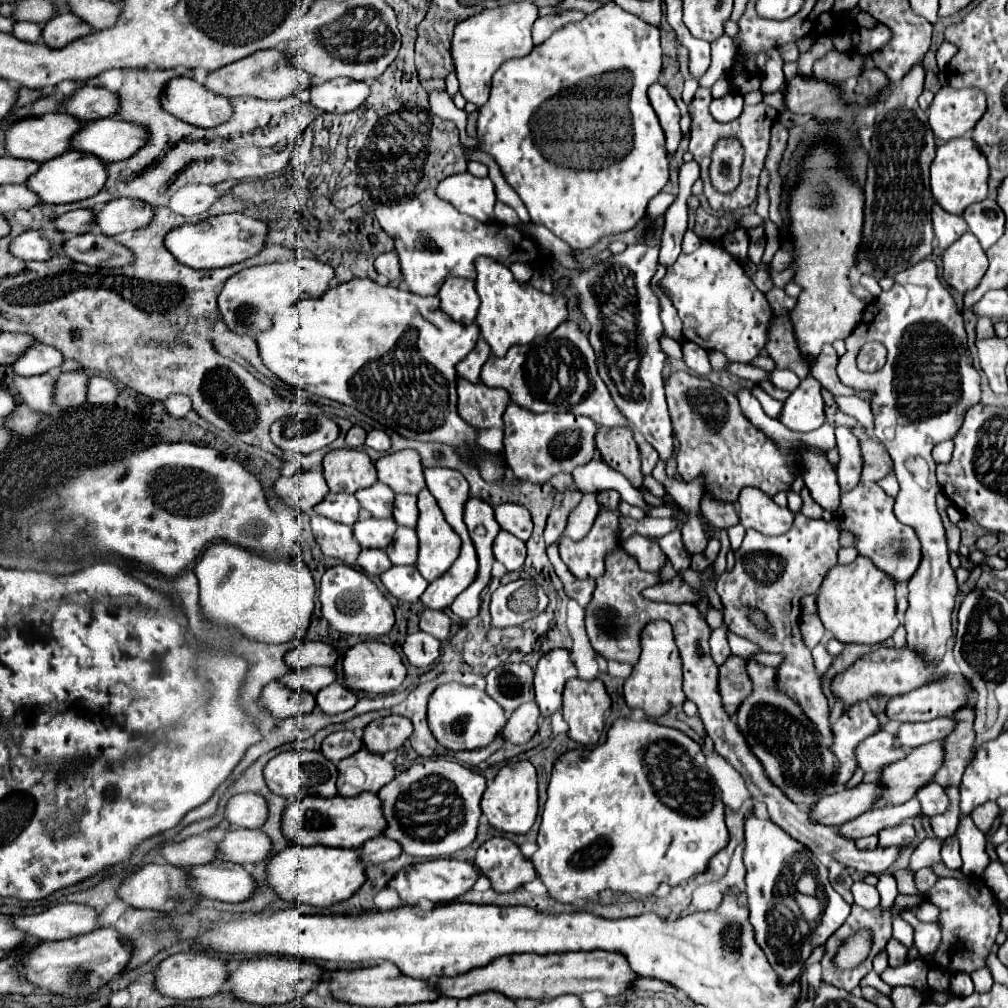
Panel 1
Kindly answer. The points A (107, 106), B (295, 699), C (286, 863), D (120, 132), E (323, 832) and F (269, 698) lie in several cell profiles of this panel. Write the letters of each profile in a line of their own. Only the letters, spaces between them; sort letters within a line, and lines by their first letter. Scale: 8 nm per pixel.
A
B F
C
D
E

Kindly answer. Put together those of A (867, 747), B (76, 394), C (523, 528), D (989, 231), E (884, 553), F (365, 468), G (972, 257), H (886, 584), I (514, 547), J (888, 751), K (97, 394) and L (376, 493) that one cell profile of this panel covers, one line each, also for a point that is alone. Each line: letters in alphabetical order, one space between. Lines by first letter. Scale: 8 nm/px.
A J
B
C
D
E
F
G
H
I
K
L

